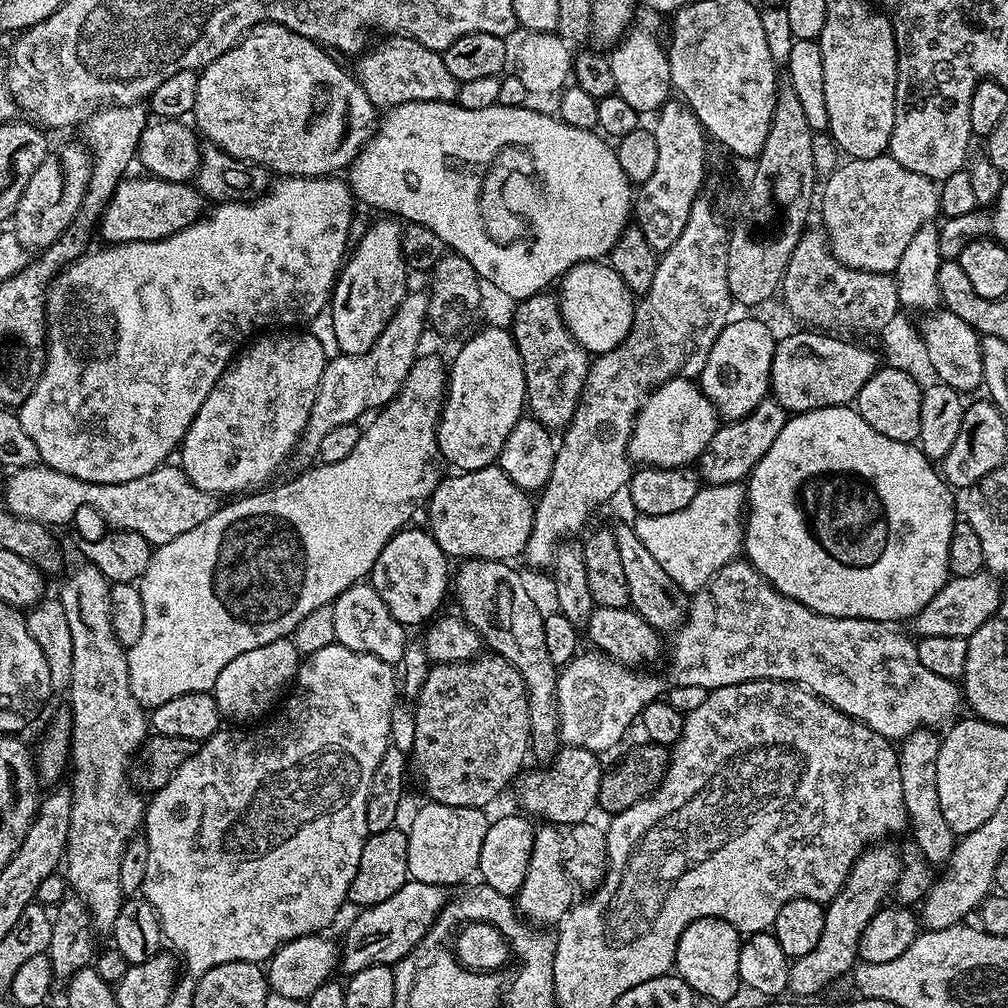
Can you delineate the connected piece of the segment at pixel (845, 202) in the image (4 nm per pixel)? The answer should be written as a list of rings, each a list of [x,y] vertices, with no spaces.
[[[883,154],[865,160],[848,158],[823,181],[822,191],[818,196],[818,212],[819,208],[820,216],[824,219],[822,228],[827,235],[828,246],[838,262],[858,270],[892,274],[895,273],[906,246],[910,246],[910,238],[914,238],[918,230],[929,227],[933,223],[932,219],[938,216],[940,190],[937,181],[922,174],[914,174],[914,170],[906,170],[906,166],[899,164],[893,156]]]

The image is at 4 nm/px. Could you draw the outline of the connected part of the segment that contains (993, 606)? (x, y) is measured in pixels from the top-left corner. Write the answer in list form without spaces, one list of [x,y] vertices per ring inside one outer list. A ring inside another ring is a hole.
[[[987,570],[973,576],[952,576],[942,590],[938,590],[938,594],[934,594],[934,598],[922,606],[920,613],[912,617],[910,627],[916,631],[917,637],[970,637],[974,630],[978,630],[978,626],[982,626],[982,622],[993,619],[999,613],[1001,587],[1001,581]]]

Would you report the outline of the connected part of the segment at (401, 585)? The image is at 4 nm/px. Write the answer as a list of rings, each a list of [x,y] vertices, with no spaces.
[[[431,531],[400,532],[384,541],[370,564],[370,586],[386,610],[406,626],[425,624],[437,617],[448,599],[449,553]]]

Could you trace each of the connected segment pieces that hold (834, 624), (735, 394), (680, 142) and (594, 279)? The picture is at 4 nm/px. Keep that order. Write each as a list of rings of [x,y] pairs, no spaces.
[[[740,551],[738,554],[732,555],[731,559],[725,560],[722,565],[713,567],[703,579],[684,589],[684,594],[686,601],[682,620],[676,623],[675,626],[671,626],[669,629],[659,633],[658,652],[661,663],[662,665],[664,664],[664,670],[658,669],[660,668],[658,666],[653,667],[651,669],[653,671],[652,680],[644,673],[647,671],[643,667],[627,664],[621,661],[621,659],[613,657],[611,652],[608,652],[608,649],[594,644],[584,644],[576,647],[574,654],[570,654],[570,662],[566,662],[566,666],[555,669],[553,676],[556,677],[552,680],[552,740],[556,748],[573,748],[593,758],[599,758],[599,756],[604,755],[604,757],[607,757],[621,747],[620,739],[623,738],[624,731],[633,727],[638,706],[642,706],[642,702],[646,702],[646,698],[663,693],[673,685],[697,684],[706,689],[711,684],[725,684],[735,680],[745,680],[751,676],[781,676],[787,684],[799,684],[807,688],[809,692],[813,692],[816,696],[821,696],[828,704],[832,704],[838,710],[842,710],[842,714],[846,714],[850,718],[870,726],[870,730],[882,734],[887,740],[893,742],[903,740],[905,736],[909,736],[909,734],[919,728],[939,729],[939,724],[945,723],[944,725],[947,725],[957,715],[955,712],[959,710],[960,704],[962,708],[961,685],[950,678],[938,678],[938,674],[934,674],[931,670],[926,670],[926,666],[922,666],[922,662],[918,659],[915,639],[910,638],[910,640],[907,640],[902,633],[895,632],[892,629],[895,627],[888,622],[863,620],[862,618],[834,618],[826,614],[818,614],[806,606],[802,606],[802,602],[798,602],[783,593],[780,584],[756,564],[749,551]]]
[[[735,320],[725,324],[718,338],[714,338],[714,346],[706,350],[706,358],[702,358],[694,376],[717,429],[733,428],[761,407],[764,400],[764,375],[772,340],[758,321]]]
[[[667,104],[655,113],[657,116],[653,118],[650,127],[654,167],[650,169],[650,178],[646,178],[646,182],[635,193],[634,215],[644,231],[646,246],[650,246],[656,258],[670,254],[670,246],[674,246],[682,230],[686,230],[686,222],[690,222],[697,207],[700,173],[700,132],[697,121],[683,107],[680,109],[676,104]]]
[[[603,255],[573,257],[552,275],[547,285],[553,315],[559,326],[584,354],[610,350],[625,331],[632,317],[633,289],[618,278],[614,266]]]

